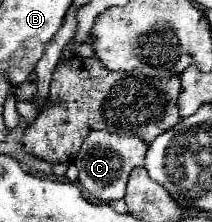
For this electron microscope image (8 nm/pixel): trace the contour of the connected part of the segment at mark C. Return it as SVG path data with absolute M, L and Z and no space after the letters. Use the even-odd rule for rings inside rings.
M93 130L77 152L75 166L79 168L79 184L89 192L91 198L111 202L125 196L125 184L135 166L143 164L147 144L137 134L113 134Z

